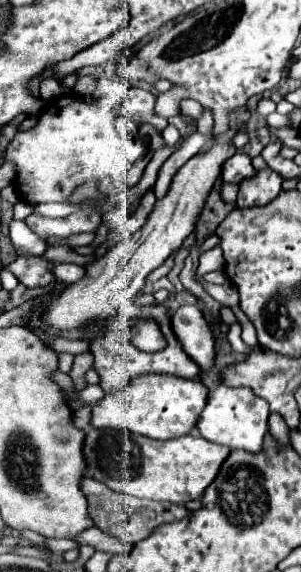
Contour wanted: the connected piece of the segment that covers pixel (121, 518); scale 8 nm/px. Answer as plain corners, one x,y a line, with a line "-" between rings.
88,477
82,479
82,491
88,499
88,511
90,511
90,517
94,519
94,525
108,535
112,533
118,541
124,541
128,545
136,545
138,541
146,539
156,527
160,527
164,523
172,523
176,519
184,519
190,515
190,511
184,505
136,499
126,493
116,493
116,491
108,489
104,483
100,483
96,479
88,479

